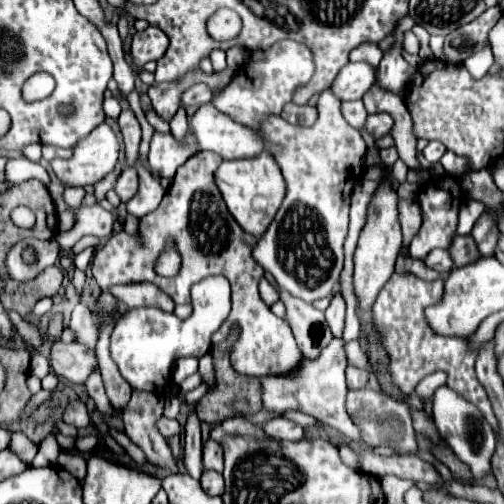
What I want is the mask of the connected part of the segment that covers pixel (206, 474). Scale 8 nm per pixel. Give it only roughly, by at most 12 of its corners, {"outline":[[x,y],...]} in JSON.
{"outline":[[203,471],[199,483],[209,495],[223,495],[221,473]]}

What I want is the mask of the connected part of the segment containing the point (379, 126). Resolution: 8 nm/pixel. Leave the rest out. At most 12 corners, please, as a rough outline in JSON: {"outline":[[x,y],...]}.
{"outline":[[389,113],[369,115],[365,129],[375,137],[383,137],[393,127]]}

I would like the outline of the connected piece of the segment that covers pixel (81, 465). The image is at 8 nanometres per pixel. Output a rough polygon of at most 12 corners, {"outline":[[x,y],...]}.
{"outline":[[61,451],[57,465],[79,481],[86,476],[86,461],[79,454]]}

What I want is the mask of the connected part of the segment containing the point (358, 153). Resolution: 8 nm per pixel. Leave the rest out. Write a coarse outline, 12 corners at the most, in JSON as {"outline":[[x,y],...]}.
{"outline":[[327,89],[313,127],[269,115],[287,195],[253,257],[307,303],[343,269],[367,149]]}

